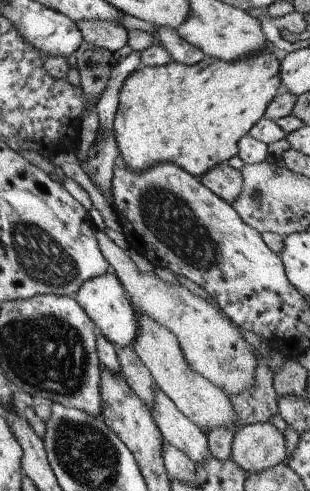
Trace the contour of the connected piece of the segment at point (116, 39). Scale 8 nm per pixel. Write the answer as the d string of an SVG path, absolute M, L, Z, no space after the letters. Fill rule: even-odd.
M79 20L75 22L82 40L112 53L126 45L127 30L114 21Z

